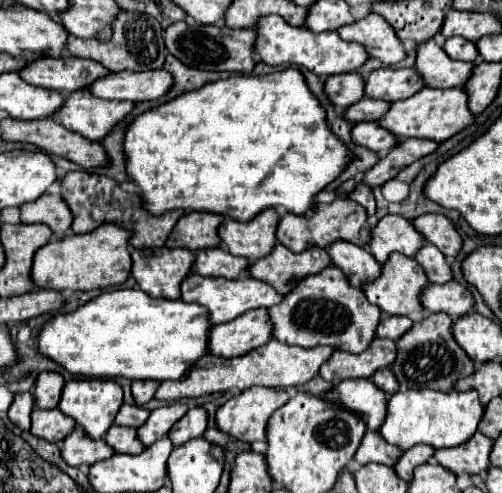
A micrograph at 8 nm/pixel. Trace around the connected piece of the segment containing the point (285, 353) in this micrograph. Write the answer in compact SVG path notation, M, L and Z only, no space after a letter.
M271 339L267 345L255 349L247 355L235 357L235 359L205 355L199 361L195 361L195 365L191 365L191 369L187 369L187 375L183 375L181 379L161 383L155 393L155 399L175 401L175 399L185 399L185 397L201 397L201 395L209 395L209 393L217 393L217 391L227 391L231 387L245 391L253 385L299 387L299 385L307 383L319 371L319 367L331 357L331 353L333 353L331 347L303 349L303 347L293 347L293 345L285 345L277 339Z

